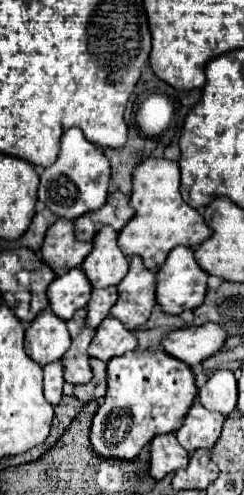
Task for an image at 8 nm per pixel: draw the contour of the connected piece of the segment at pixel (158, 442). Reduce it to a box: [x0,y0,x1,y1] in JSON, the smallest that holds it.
[150,433,188,479]

